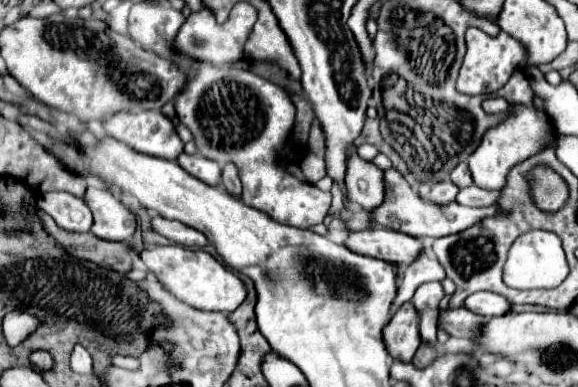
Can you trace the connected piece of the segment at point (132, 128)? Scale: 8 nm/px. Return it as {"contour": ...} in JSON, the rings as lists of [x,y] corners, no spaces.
{"contour":[[[120,111],[112,115],[110,119],[104,119],[102,125],[110,137],[122,143],[128,143],[132,149],[146,153],[146,155],[156,155],[162,159],[176,159],[184,151],[184,143],[180,141],[172,121],[162,111],[142,111],[142,113]]]}

